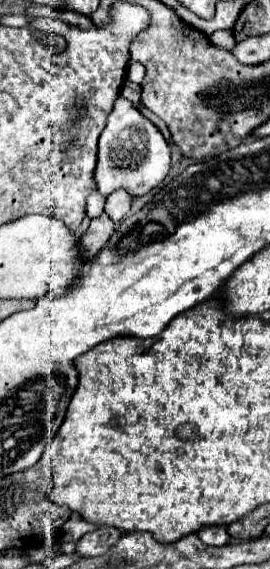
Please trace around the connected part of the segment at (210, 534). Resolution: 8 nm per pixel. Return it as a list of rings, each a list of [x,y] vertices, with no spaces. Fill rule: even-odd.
[[[219,526],[203,528],[203,530],[199,532],[199,538],[203,540],[203,544],[209,544],[209,546],[223,546],[223,544],[229,542],[227,528],[219,528]]]

